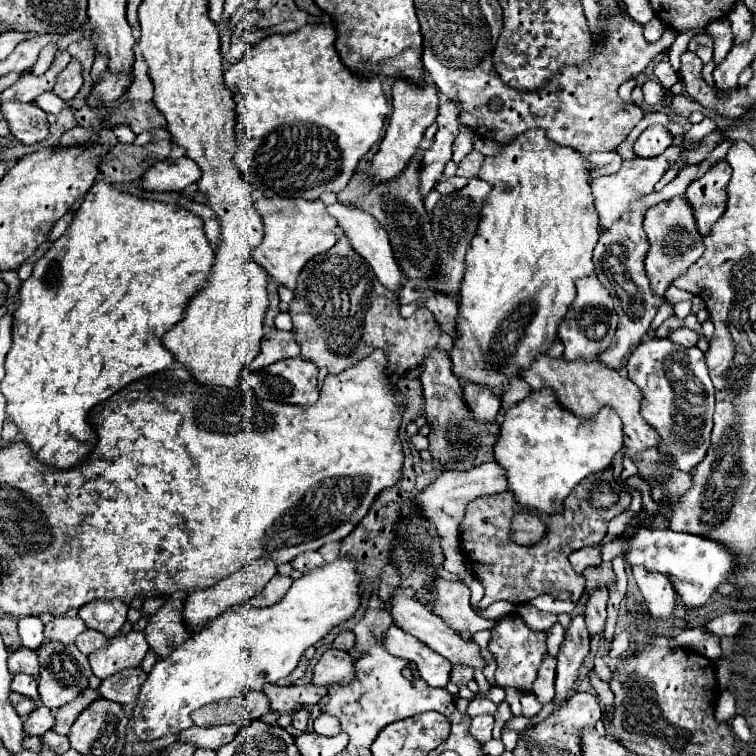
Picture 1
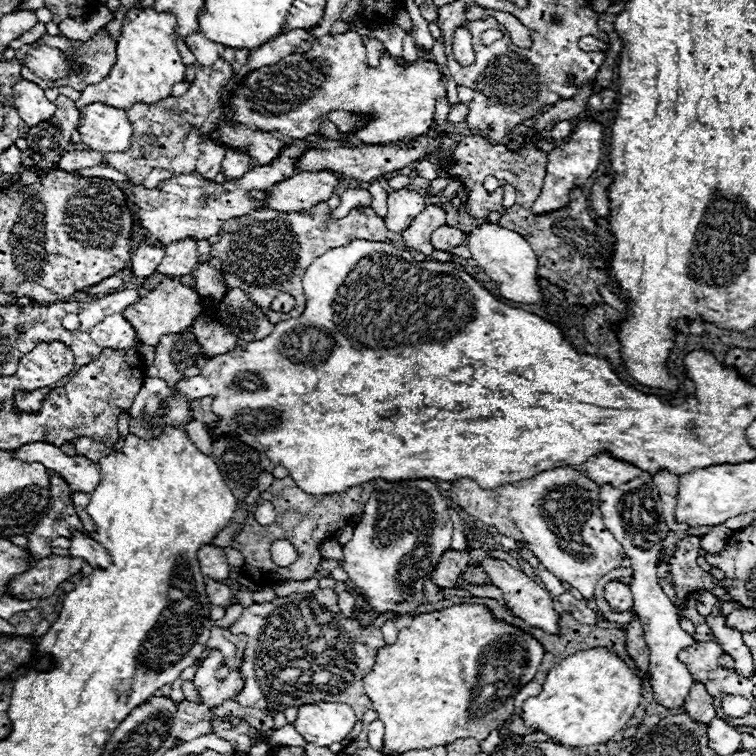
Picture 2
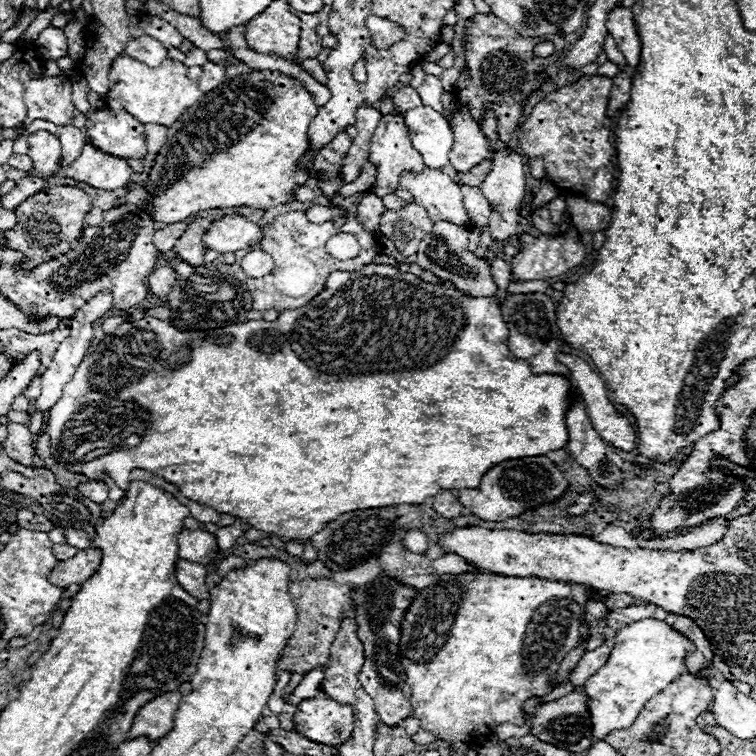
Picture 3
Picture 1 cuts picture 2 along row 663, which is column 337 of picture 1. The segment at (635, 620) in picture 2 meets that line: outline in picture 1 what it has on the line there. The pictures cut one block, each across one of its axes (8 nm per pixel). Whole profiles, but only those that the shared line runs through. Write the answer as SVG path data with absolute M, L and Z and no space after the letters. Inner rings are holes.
M342 630L334 640L334 648L344 650L344 652L352 650L352 646L354 646L354 634L350 630Z

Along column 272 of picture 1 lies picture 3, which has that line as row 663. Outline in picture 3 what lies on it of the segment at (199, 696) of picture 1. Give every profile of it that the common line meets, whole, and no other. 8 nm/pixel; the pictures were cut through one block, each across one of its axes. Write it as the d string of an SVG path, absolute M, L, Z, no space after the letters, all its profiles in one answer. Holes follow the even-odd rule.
M644 618L620 628L606 664L582 686L588 696L592 734L596 738L604 738L612 730L628 728L644 704L684 672L686 652L692 652L692 642L662 620Z

